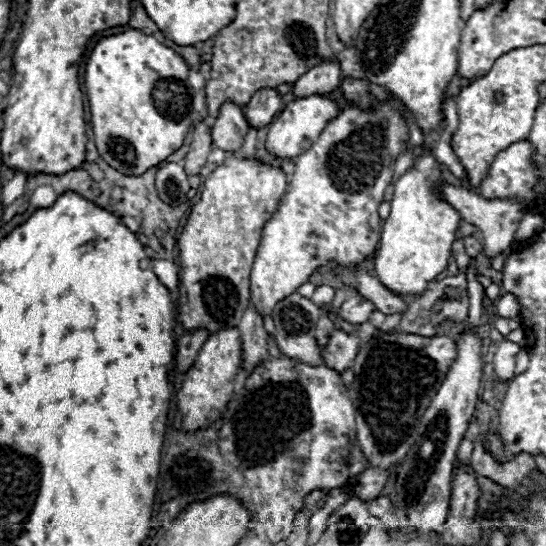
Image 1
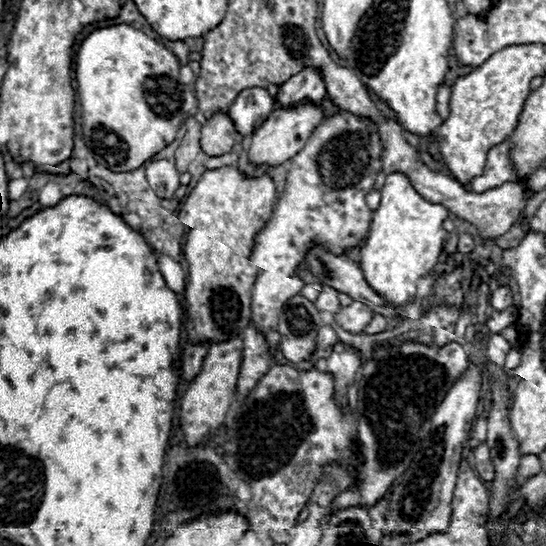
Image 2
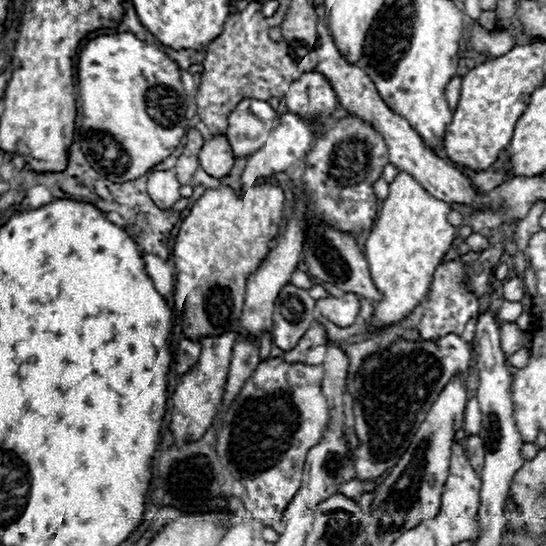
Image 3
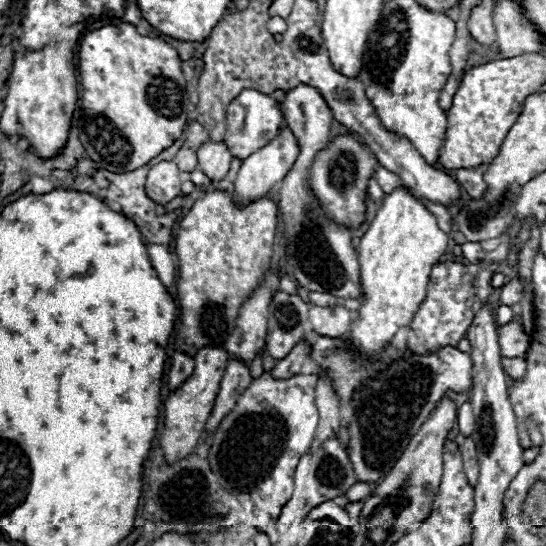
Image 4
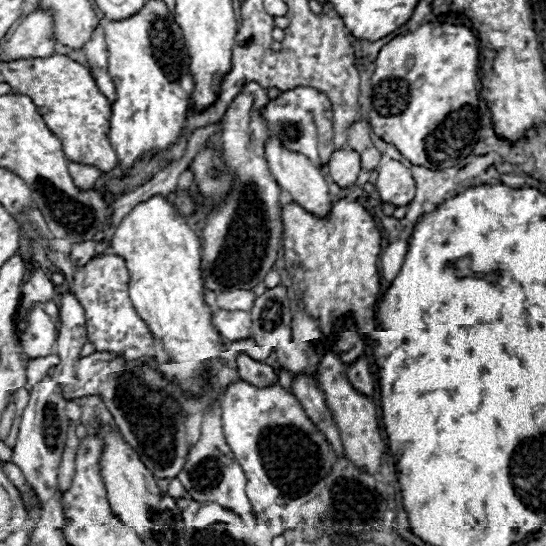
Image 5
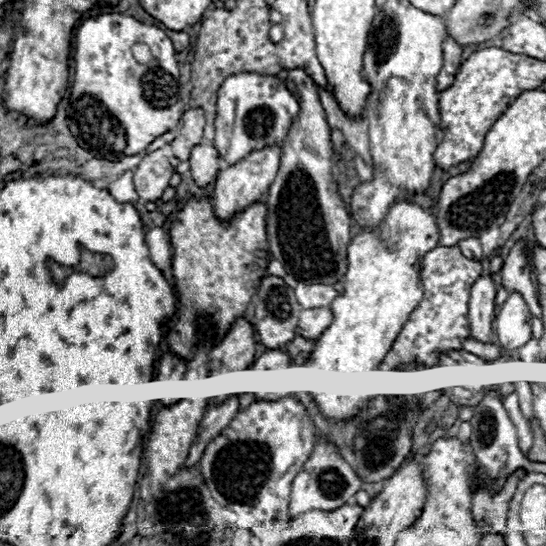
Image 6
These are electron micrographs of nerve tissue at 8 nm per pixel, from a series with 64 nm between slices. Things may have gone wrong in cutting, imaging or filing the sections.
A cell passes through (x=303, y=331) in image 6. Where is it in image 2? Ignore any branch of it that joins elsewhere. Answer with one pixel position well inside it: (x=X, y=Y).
(x=354, y=319)

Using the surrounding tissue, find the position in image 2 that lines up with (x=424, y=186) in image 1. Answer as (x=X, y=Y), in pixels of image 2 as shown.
(x=417, y=182)

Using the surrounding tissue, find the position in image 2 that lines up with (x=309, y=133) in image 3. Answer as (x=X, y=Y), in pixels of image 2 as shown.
(x=298, y=136)

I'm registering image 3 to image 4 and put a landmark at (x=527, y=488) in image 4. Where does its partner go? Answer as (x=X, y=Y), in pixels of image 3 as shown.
(x=531, y=481)

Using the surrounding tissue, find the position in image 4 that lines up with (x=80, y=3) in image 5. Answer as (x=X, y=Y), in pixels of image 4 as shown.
(x=474, y=4)

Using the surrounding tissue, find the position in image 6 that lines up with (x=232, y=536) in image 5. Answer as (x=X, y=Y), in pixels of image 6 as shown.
(x=305, y=543)

